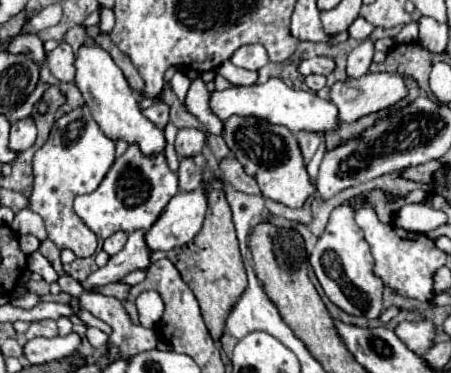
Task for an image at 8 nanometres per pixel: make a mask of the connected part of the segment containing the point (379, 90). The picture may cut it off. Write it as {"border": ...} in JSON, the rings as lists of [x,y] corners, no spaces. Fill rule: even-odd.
{"border":[[[368,72],[362,78],[346,78],[344,82],[334,82],[334,86],[330,88],[330,100],[338,108],[338,118],[342,122],[354,122],[366,114],[390,108],[406,94],[408,88],[404,84],[404,78],[400,74],[386,74],[386,72],[378,72],[378,74]]]}

